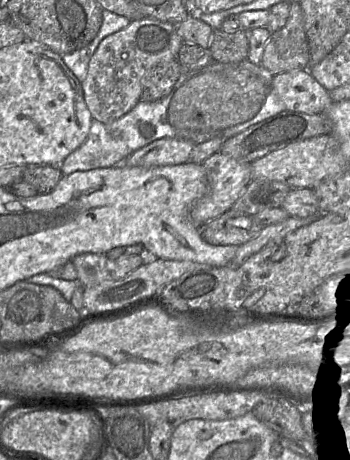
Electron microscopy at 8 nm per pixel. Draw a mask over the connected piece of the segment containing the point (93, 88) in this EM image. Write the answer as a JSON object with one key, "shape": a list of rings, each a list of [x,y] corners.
{"shape":[[[140,19],[106,36],[92,55],[86,78],[81,82],[92,119],[111,123],[130,112],[141,100],[142,79],[165,63],[177,59],[183,43],[177,25],[154,19]]]}

